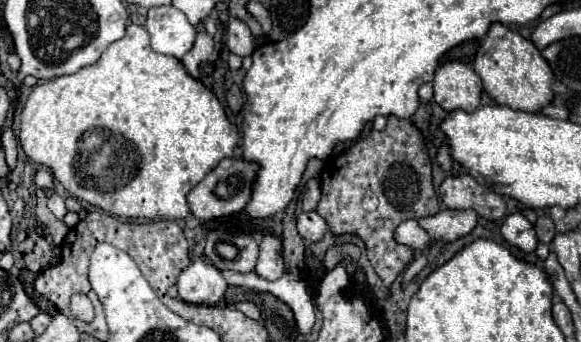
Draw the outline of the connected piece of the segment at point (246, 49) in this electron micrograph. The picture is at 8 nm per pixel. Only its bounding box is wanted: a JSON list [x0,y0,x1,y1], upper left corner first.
[226,18,256,56]

